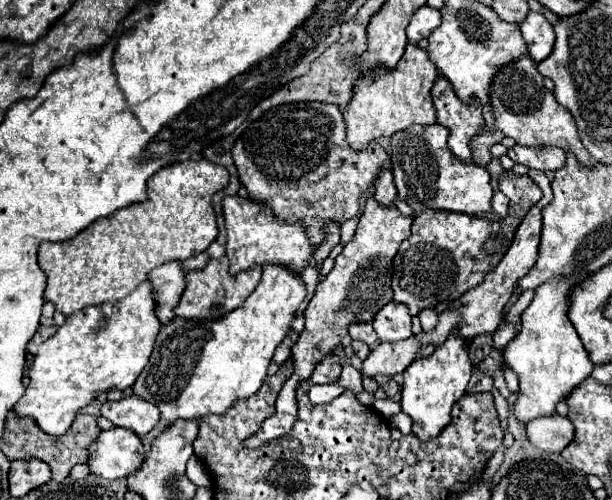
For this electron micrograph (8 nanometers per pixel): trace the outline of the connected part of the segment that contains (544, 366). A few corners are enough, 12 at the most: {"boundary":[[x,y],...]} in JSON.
{"boundary":[[548,281],[502,349],[520,423],[556,415],[594,365]]}

